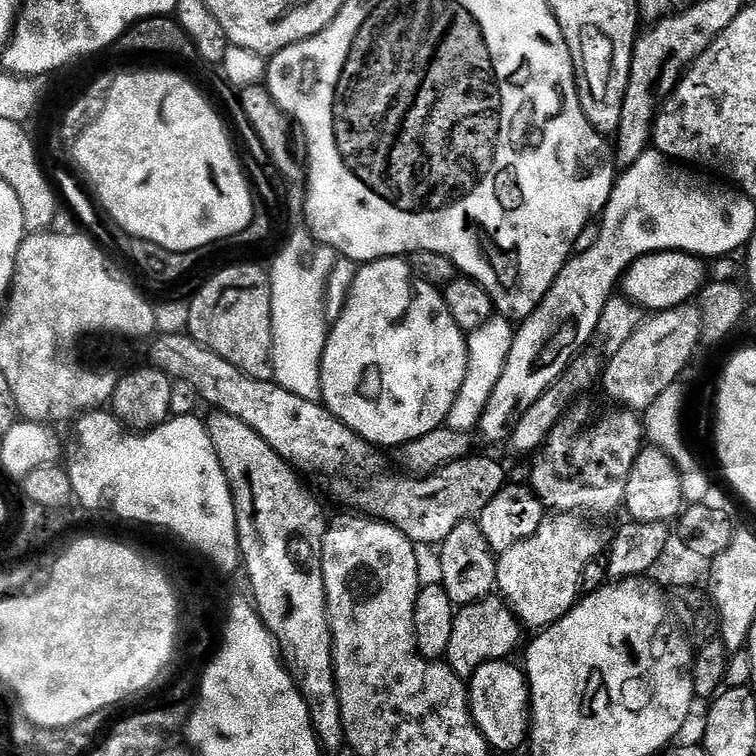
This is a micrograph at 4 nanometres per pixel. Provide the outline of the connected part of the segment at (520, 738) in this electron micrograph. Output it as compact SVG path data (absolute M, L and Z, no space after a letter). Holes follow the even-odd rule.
M494 660L489 664L483 664L477 672L473 672L470 677L470 703L472 706L472 718L477 721L480 731L488 739L489 745L493 749L501 748L508 752L511 748L525 747L530 736L530 720L520 720L520 716L530 716L530 705L532 698L526 698L530 691L530 685L525 669L520 668L513 662L505 662L503 666L494 666ZM482 688L488 692L488 700L492 704L492 710L498 718L498 726L492 728L488 726L486 720L486 710L482 710Z

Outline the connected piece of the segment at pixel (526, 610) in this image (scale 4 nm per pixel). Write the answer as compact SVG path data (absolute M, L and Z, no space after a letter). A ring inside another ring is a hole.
M568 514L557 516L560 517L556 520L556 528L564 532L564 536L556 537L551 527L545 526L536 533L534 543L532 540L518 542L518 546L510 546L510 550L499 553L496 561L499 591L504 591L503 599L525 629L546 629L580 603L580 588L585 587L584 569L599 557L596 555L604 548L598 529L580 520L571 520ZM556 547L564 549L556 553Z

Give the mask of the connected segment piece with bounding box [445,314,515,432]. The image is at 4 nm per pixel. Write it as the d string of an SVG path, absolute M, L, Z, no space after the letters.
M495 315L490 322L484 323L478 330L467 335L468 360L466 379L451 407L445 425L456 432L470 432L478 425L484 415L489 398L503 373L503 366L509 356L515 331L507 317Z

